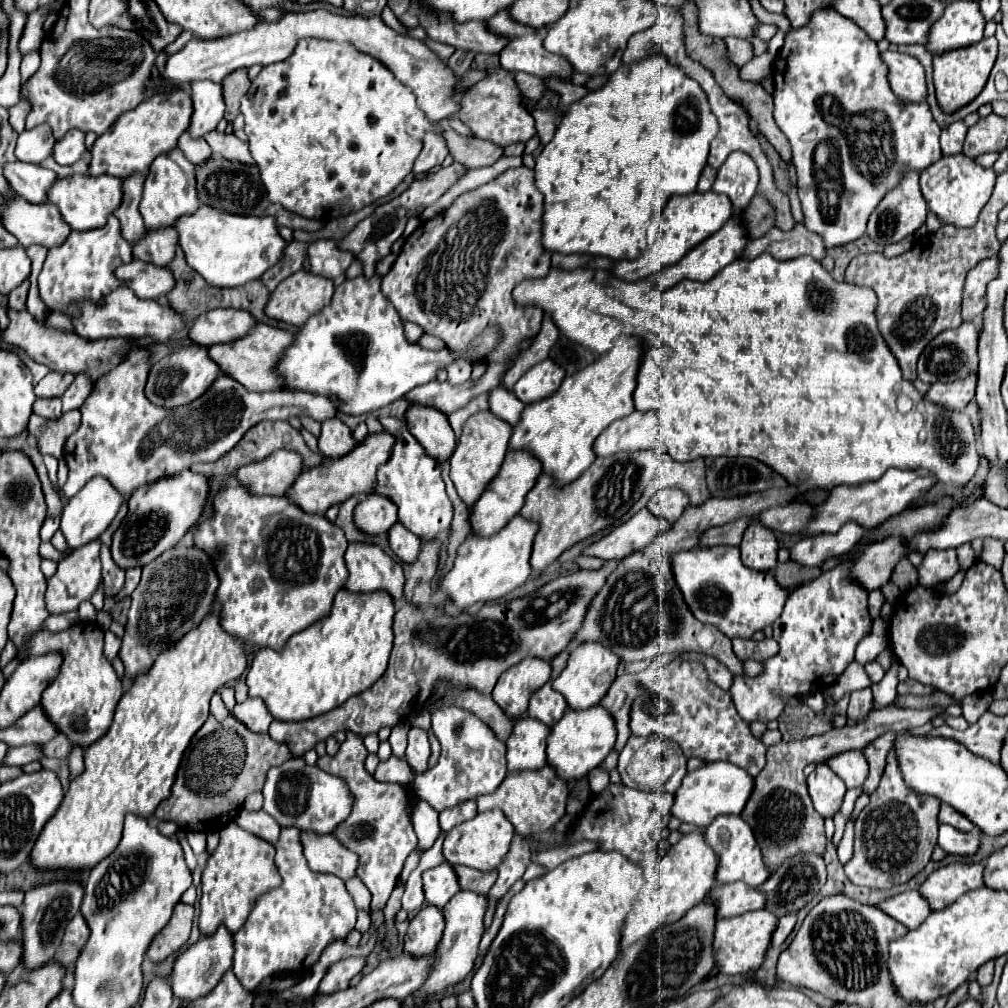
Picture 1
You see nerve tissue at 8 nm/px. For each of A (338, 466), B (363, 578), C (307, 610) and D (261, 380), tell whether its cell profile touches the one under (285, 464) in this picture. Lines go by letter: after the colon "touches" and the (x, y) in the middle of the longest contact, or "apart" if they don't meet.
A: touches (293, 483)
B: apart
C: touches (254, 494)
D: apart

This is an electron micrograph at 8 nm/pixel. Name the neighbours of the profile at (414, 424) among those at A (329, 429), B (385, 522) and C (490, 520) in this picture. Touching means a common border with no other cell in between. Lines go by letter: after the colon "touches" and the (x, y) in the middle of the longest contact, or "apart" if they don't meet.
A: apart
B: apart
C: apart

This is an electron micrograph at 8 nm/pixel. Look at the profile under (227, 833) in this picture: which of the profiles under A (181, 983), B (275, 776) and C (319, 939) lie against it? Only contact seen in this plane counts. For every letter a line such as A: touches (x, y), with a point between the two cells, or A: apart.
A: touches (217, 929)
B: apart
C: touches (266, 892)

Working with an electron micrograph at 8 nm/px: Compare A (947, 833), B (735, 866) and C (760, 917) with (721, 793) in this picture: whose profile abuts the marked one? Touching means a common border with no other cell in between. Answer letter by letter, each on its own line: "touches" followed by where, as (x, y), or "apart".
A: apart
B: touches (721, 815)
C: apart

